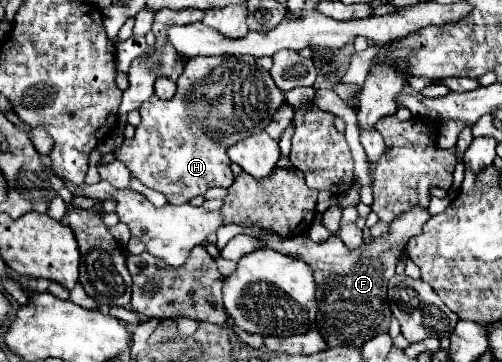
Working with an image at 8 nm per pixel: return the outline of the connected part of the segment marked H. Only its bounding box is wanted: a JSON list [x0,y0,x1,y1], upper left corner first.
[115,56,285,204]

